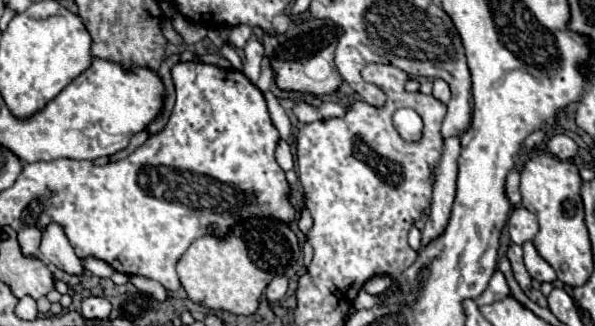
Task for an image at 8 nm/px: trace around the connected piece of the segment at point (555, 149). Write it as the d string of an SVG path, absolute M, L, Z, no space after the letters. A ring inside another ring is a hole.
M554 134L552 138L548 138L546 146L548 146L548 152L560 160L570 160L578 152L578 144L566 134Z

